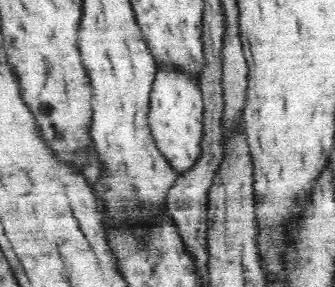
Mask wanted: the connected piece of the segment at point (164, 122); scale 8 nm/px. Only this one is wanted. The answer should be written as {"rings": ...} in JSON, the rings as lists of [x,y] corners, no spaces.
{"rings":[[[159,68],[150,96],[149,127],[157,147],[179,178],[192,171],[202,156],[204,118],[201,86],[191,82],[185,74]]]}

